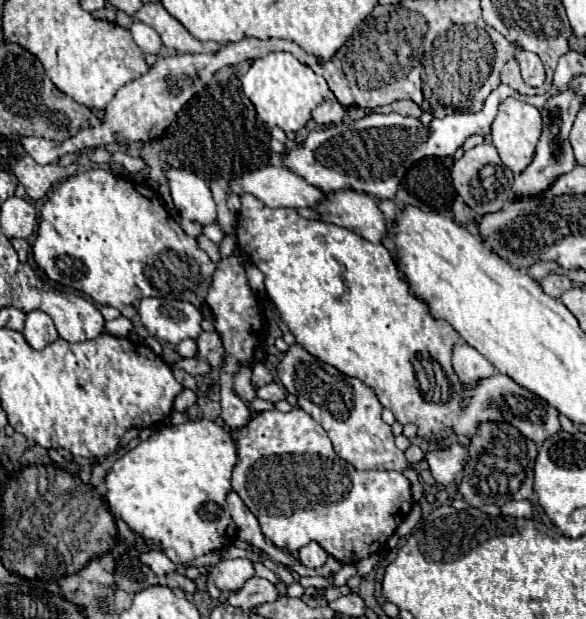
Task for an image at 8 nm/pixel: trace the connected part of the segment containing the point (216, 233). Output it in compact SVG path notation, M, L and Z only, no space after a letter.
M214 223L214 225L206 225L202 233L204 233L210 241L214 241L216 245L220 245L220 243L222 243L222 239L224 239L224 233L222 233L222 229L220 229L220 225L218 225L218 223Z

